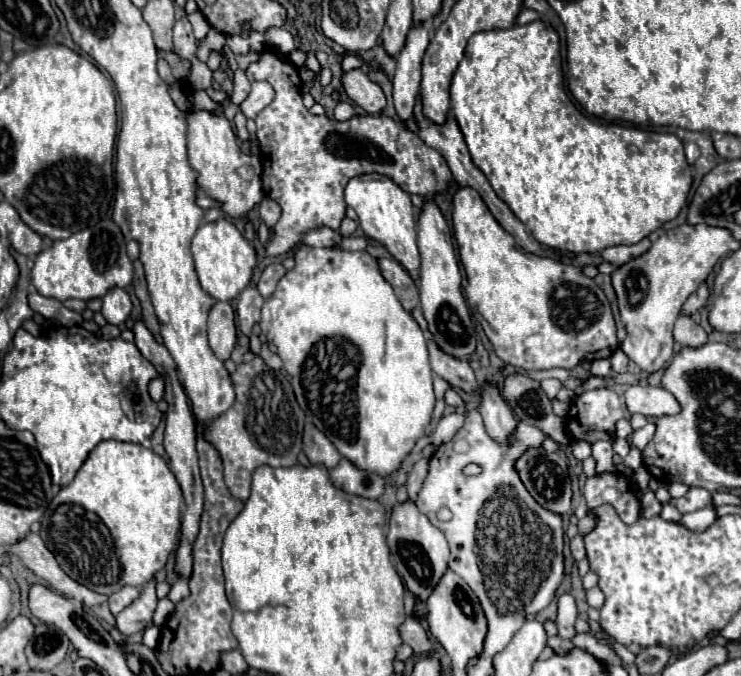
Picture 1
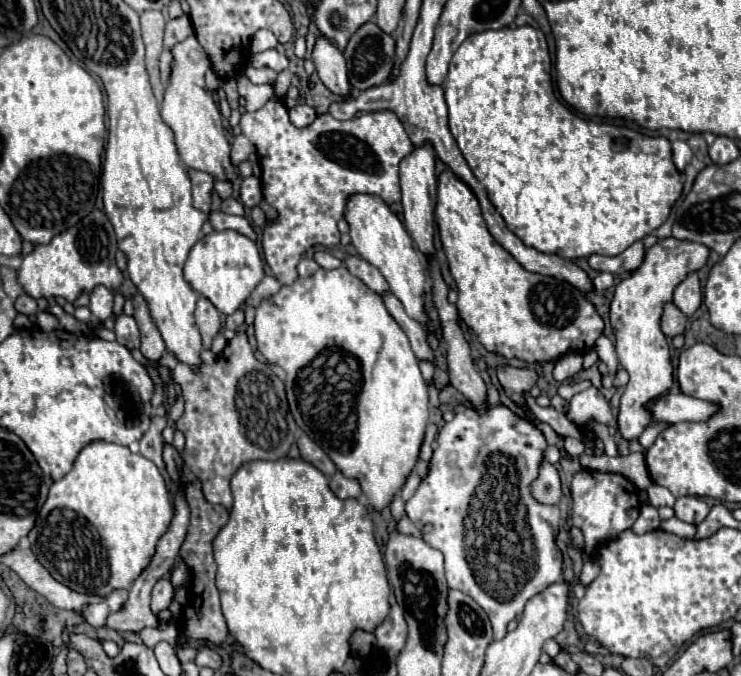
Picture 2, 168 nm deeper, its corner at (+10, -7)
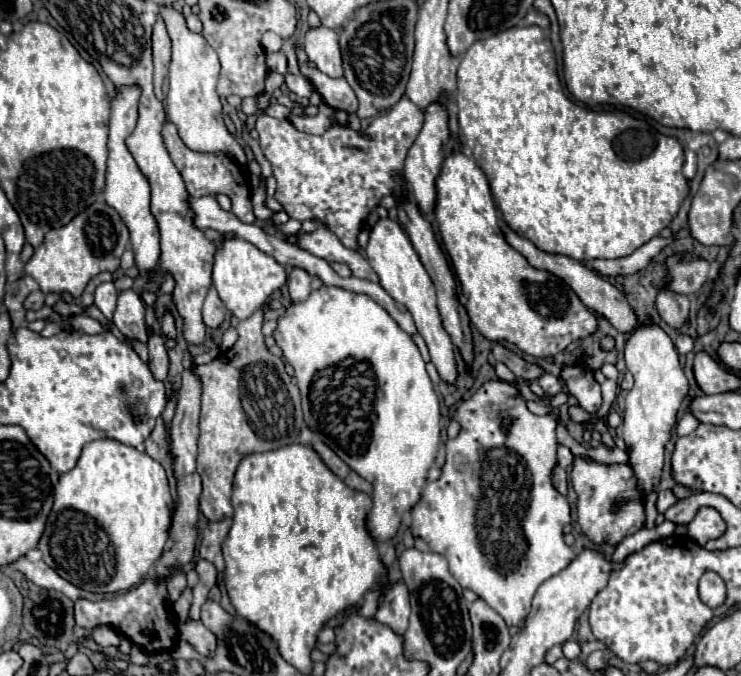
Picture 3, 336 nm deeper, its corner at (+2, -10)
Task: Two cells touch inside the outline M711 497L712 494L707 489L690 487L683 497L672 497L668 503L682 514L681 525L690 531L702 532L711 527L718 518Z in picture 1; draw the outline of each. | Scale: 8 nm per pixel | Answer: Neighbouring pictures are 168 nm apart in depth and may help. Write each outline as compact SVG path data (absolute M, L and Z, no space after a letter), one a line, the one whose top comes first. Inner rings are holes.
M690 487L687 494L683 497L672 497L668 503L676 507L679 513L690 513L690 511L697 511L697 509L703 509L703 506L709 506L712 504L712 494L707 489L701 487Z
M709 504L709 506L703 506L703 509L697 509L697 511L682 514L680 522L681 525L690 529L690 531L702 532L711 527L717 518L716 507Z

